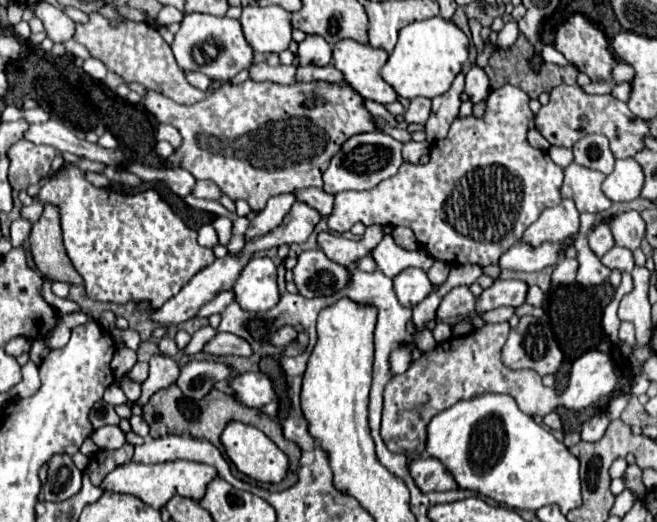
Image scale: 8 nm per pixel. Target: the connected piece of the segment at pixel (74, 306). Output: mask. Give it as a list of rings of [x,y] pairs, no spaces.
[[[45,280],[45,284],[43,284],[43,296],[45,296],[45,300],[47,300],[53,308],[57,308],[59,314],[71,314],[71,312],[81,310],[77,302],[69,300],[69,298],[57,298],[57,296],[51,292],[51,282],[49,282],[49,280]]]

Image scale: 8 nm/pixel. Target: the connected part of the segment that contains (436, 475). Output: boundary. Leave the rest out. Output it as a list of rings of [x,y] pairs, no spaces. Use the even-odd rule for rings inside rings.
[[[437,458],[409,460],[409,474],[421,492],[445,492],[457,488],[455,480],[445,472]]]

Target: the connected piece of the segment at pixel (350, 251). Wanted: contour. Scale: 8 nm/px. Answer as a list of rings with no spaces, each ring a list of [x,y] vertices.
[[[369,226],[359,240],[349,240],[331,232],[321,232],[317,236],[317,242],[329,260],[345,268],[351,268],[351,266],[357,266],[357,262],[363,256],[371,254],[371,250],[383,240],[383,236],[385,232],[381,226]]]

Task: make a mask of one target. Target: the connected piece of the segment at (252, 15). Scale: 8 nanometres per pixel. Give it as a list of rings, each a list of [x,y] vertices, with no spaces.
[[[247,6],[239,18],[255,52],[283,52],[291,42],[291,14],[281,6]]]

